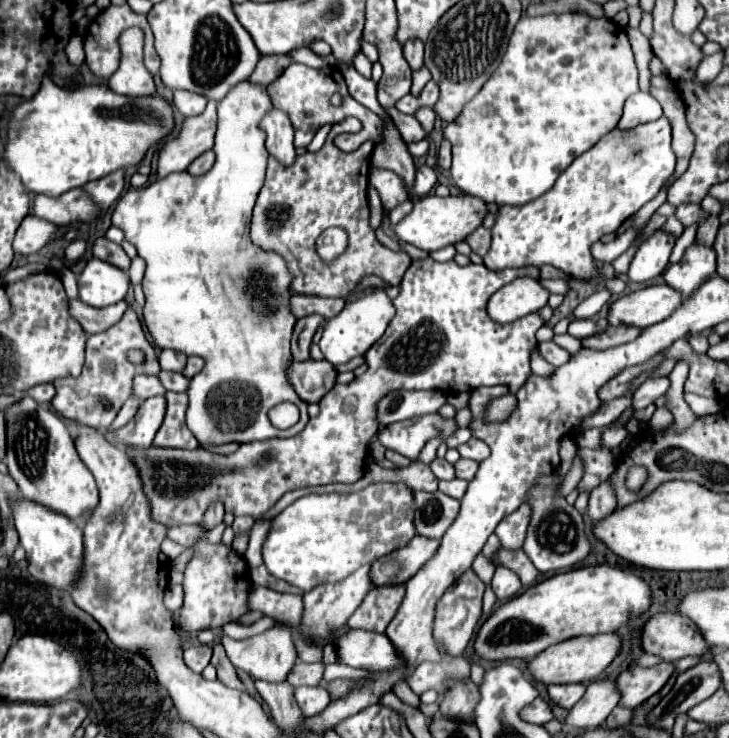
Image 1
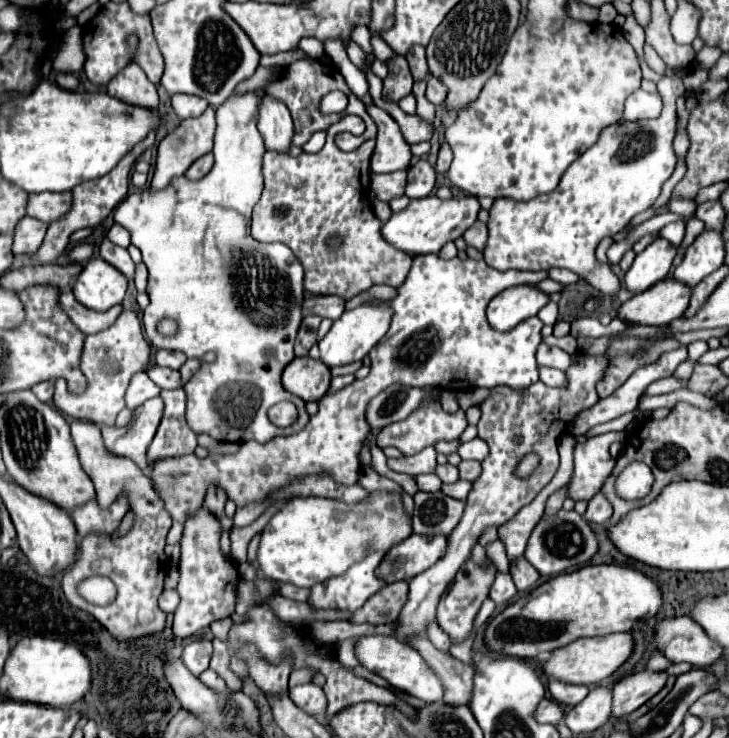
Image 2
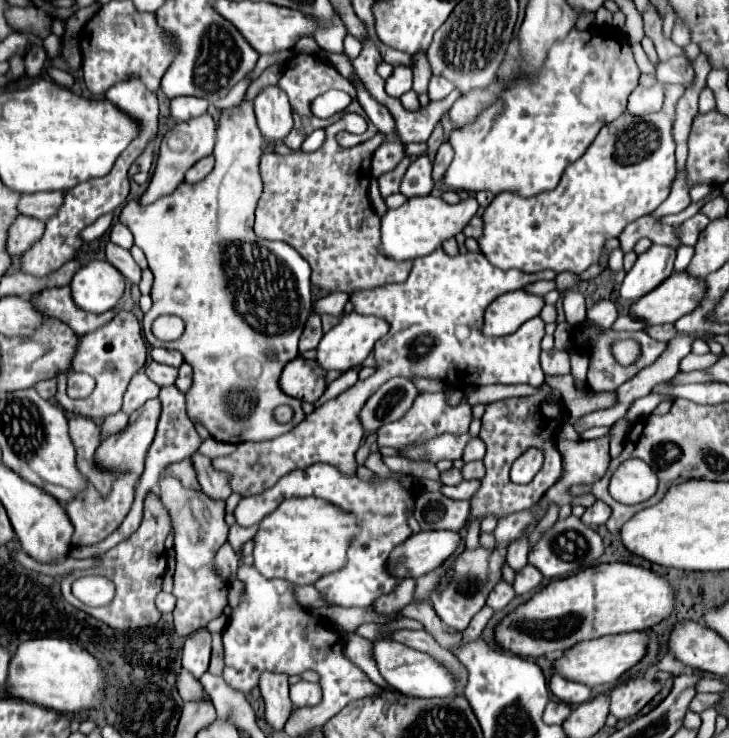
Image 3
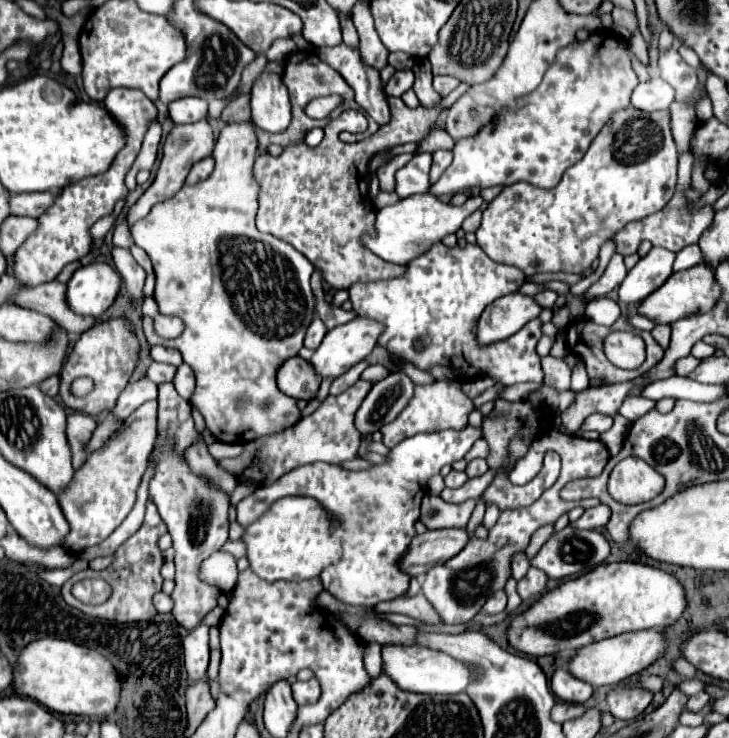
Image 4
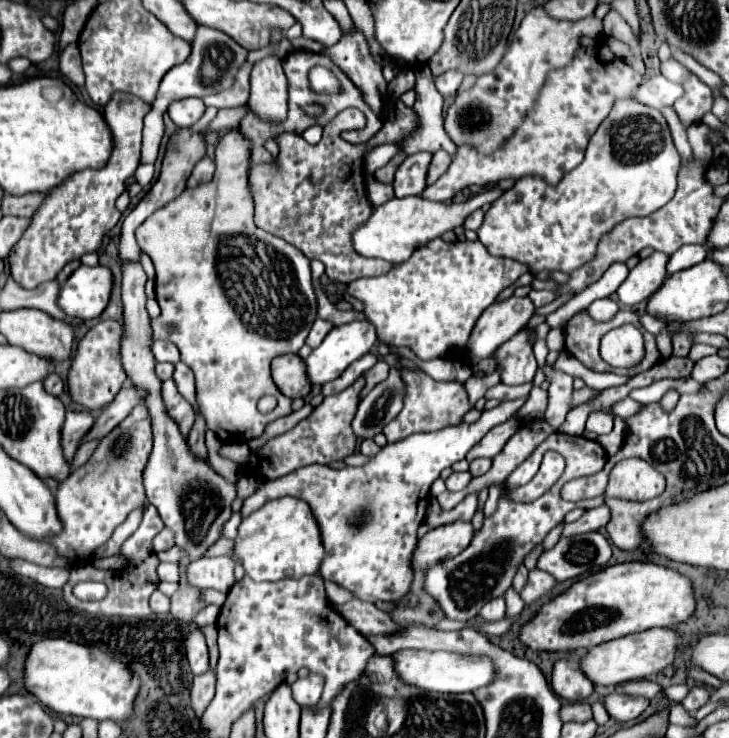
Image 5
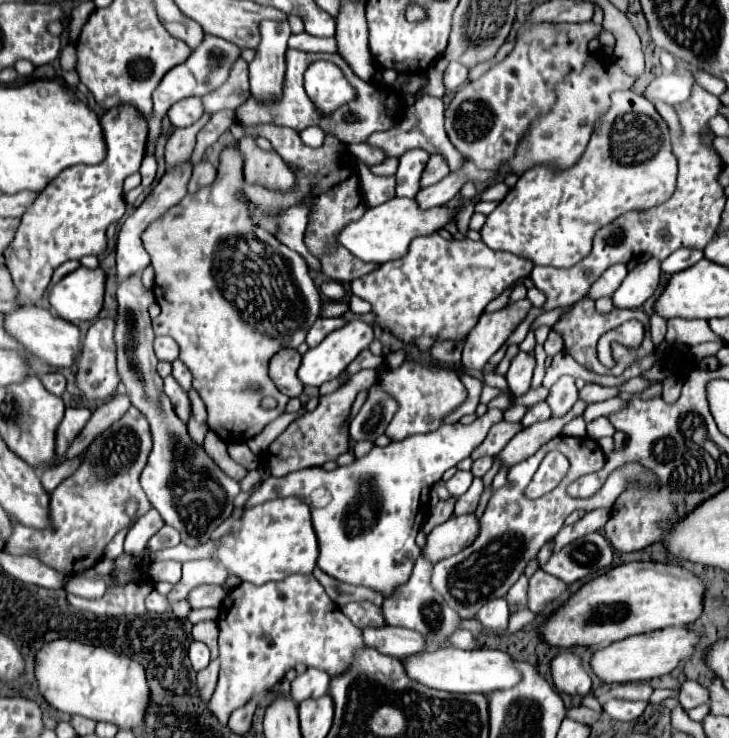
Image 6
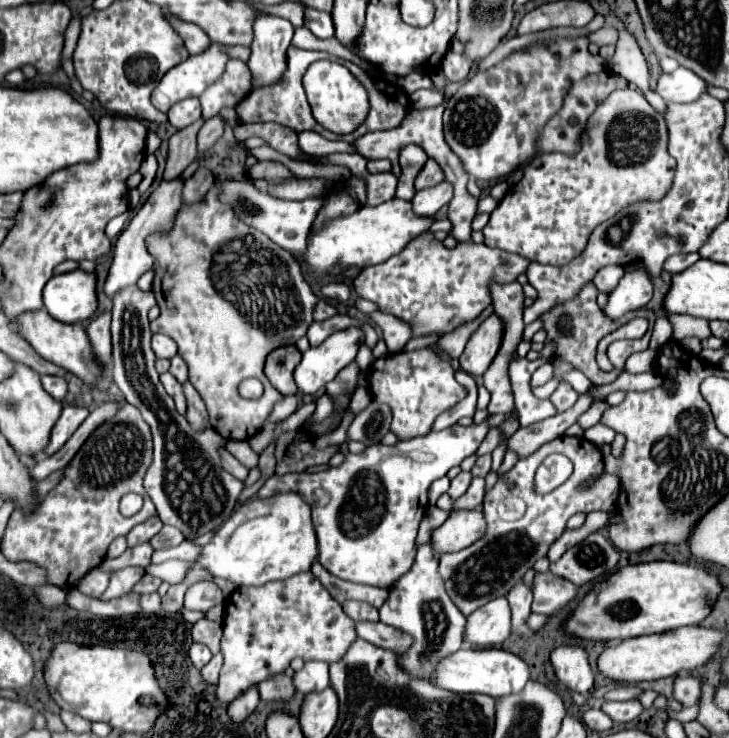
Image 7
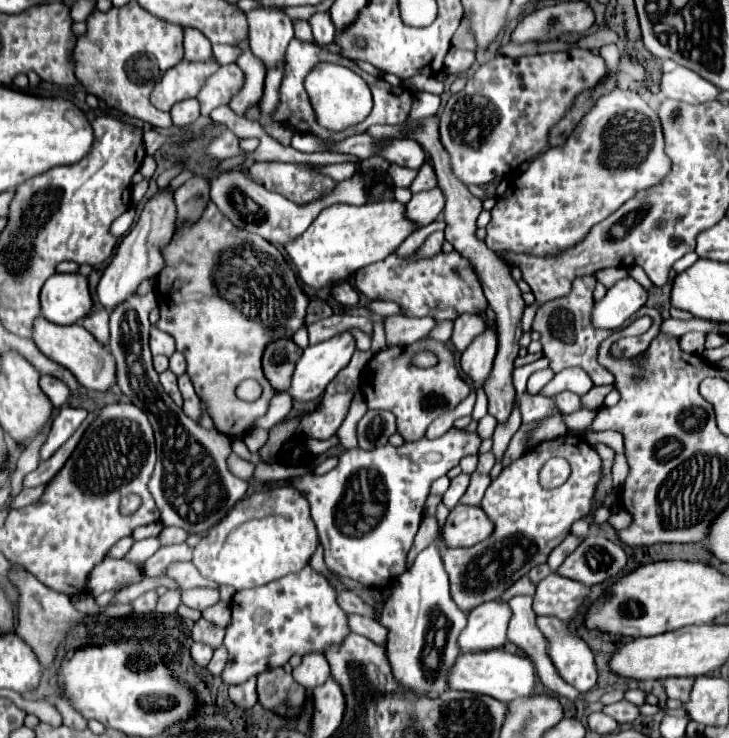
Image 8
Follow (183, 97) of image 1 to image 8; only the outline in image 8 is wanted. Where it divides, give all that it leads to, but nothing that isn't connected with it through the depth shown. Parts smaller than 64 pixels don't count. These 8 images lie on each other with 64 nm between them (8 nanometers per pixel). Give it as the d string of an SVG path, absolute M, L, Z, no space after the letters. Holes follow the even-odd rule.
M188 98L184 102L174 104L172 110L170 110L170 116L172 116L172 124L178 126L178 128L190 126L200 116L200 104L198 104L196 98Z

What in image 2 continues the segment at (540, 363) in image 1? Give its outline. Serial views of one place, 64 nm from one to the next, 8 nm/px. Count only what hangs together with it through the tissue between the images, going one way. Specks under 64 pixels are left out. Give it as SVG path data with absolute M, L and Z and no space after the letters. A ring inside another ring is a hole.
M540 366L538 374L540 374L540 380L542 380L544 384L548 384L548 386L560 386L560 384L564 384L564 372L560 372L560 370L556 370L556 368Z

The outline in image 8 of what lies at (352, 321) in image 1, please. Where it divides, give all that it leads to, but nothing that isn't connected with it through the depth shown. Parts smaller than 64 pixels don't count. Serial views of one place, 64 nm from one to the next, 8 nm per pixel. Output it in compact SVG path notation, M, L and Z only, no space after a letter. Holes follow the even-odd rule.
M342 332L342 334L336 334L332 336L330 340L326 342L320 342L320 344L314 344L314 346L308 346L302 354L302 358L298 360L296 364L296 370L294 370L294 378L292 378L292 386L288 390L288 394L298 400L298 402L310 402L310 400L318 400L322 394L324 394L324 388L334 380L334 376L344 368L348 366L352 354L356 352L356 340L350 332Z

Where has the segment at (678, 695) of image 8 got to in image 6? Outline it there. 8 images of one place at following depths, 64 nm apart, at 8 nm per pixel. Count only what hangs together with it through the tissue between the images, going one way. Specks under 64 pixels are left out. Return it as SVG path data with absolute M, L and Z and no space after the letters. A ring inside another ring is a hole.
M688 680L686 684L682 684L682 688L680 688L680 698L678 698L678 700L680 700L680 704L682 704L684 710L690 710L690 708L696 708L696 706L708 702L708 700L710 700L710 694L708 694L708 690L706 690L704 686L700 686L698 682Z

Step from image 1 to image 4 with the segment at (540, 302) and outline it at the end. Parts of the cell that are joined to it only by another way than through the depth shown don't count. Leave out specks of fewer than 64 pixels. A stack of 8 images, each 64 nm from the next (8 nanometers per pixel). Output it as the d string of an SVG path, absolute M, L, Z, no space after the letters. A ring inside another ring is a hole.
M520 292L506 294L504 298L494 300L480 318L478 324L478 340L480 344L492 344L498 340L506 340L516 334L528 320L538 318L540 306L534 298L524 296Z

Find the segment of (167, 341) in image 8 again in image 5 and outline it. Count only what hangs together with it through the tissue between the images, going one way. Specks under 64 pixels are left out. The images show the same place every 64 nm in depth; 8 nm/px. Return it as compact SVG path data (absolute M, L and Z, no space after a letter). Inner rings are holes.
M156 340L152 344L152 354L156 358L156 362L170 362L170 364L176 364L180 360L180 352L174 344L170 342L162 342L162 340Z

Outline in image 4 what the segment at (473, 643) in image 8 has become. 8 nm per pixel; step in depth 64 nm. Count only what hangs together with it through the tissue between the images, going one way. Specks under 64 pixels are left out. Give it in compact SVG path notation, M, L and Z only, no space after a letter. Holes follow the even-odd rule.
M498 590L498 592L494 592L488 600L486 600L486 604L484 604L484 612L486 614L496 614L496 612L504 612L504 608L506 608L506 600L508 600L508 596L506 596L506 592L504 590Z

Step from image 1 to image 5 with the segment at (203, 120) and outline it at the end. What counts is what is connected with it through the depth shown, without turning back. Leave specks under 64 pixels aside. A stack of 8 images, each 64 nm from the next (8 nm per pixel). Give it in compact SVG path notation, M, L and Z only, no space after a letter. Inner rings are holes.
M178 128L178 130L170 136L168 148L166 148L166 154L164 154L164 160L162 160L162 170L160 170L158 180L156 180L154 186L148 190L148 194L136 204L136 208L128 212L128 216L126 216L124 222L122 222L122 234L120 234L122 240L120 240L120 246L118 246L122 258L138 262L140 248L138 248L136 238L134 238L136 228L138 228L156 208L162 208L164 204L168 204L170 200L174 200L176 196L180 196L180 192L184 192L186 180L188 180L192 168L194 168L196 162L200 162L204 156L206 156L206 138L204 138L202 132L194 132L192 128Z

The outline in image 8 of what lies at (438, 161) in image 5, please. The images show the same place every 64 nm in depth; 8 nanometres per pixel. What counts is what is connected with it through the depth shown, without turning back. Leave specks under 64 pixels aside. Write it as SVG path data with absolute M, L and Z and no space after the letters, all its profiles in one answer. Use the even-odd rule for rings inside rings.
M426 162L420 170L418 170L418 176L414 178L414 182L410 184L410 190L414 194L422 192L422 190L430 190L430 188L436 188L438 186L438 180L436 180L436 172L432 168L430 162Z

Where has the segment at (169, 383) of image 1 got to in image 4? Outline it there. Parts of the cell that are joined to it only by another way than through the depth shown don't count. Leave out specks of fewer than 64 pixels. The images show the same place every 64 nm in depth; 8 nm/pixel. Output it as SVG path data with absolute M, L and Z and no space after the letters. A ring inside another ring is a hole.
M152 362L146 370L146 378L150 378L156 384L164 384L164 382L172 382L176 374L176 368L170 364L160 364L160 362Z

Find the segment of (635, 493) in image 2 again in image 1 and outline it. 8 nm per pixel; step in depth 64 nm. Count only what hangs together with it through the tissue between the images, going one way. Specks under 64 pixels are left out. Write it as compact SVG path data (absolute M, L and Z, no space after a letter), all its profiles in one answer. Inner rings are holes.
M632 468L632 470L628 472L626 484L628 484L630 490L640 490L640 486L644 484L644 480L646 480L646 470L644 470L644 468Z

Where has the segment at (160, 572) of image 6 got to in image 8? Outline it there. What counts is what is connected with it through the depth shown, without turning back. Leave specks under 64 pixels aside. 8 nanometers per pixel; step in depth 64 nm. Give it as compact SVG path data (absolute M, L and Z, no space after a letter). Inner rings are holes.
M176 562L170 564L166 568L166 576L172 578L180 588L196 588L196 586L210 586L210 588L218 588L216 584L212 584L210 580L204 580L196 566L192 562Z

